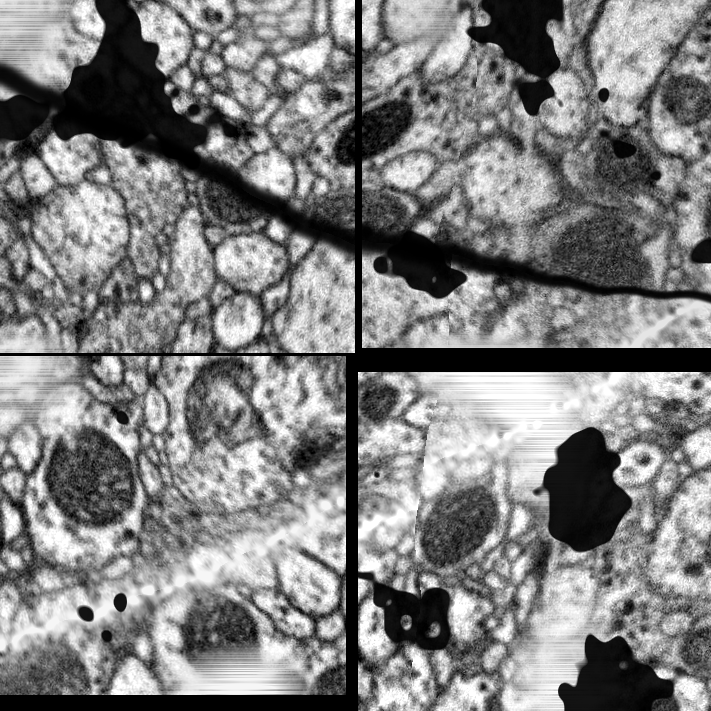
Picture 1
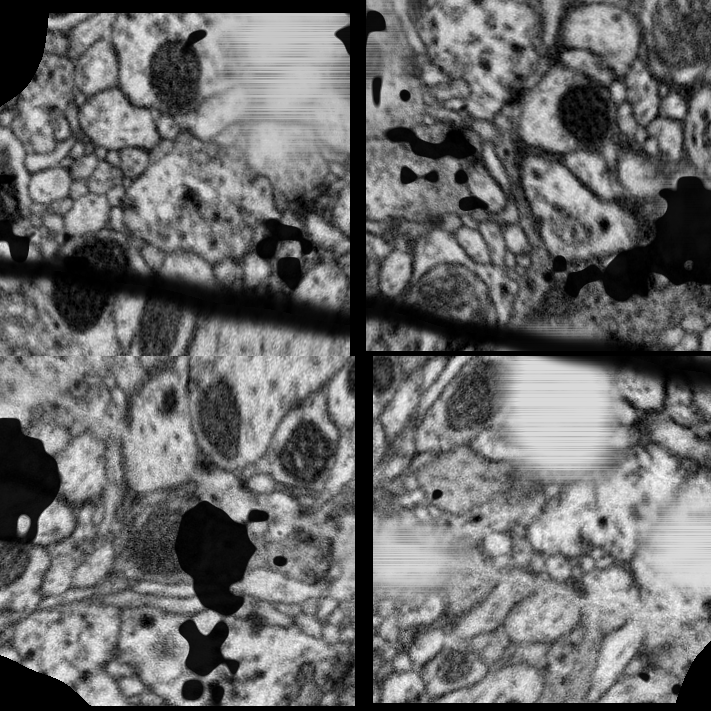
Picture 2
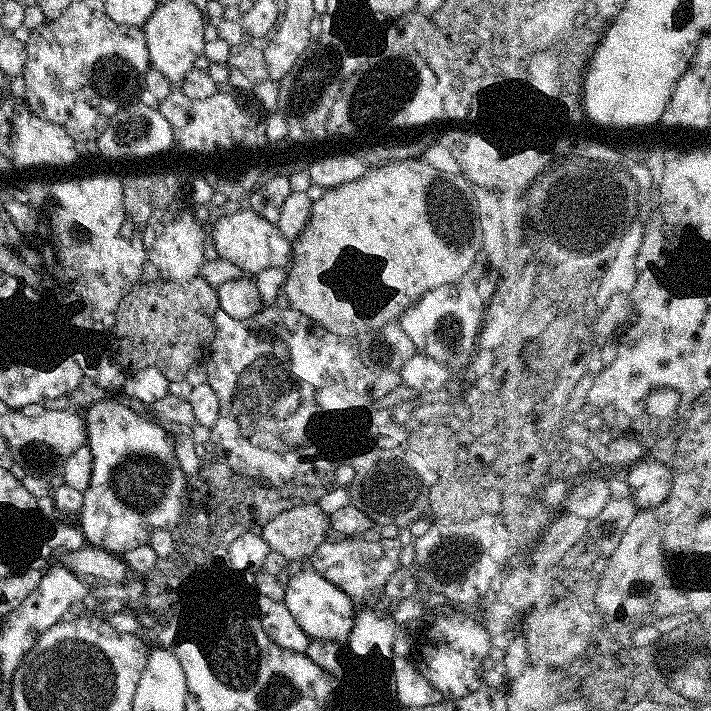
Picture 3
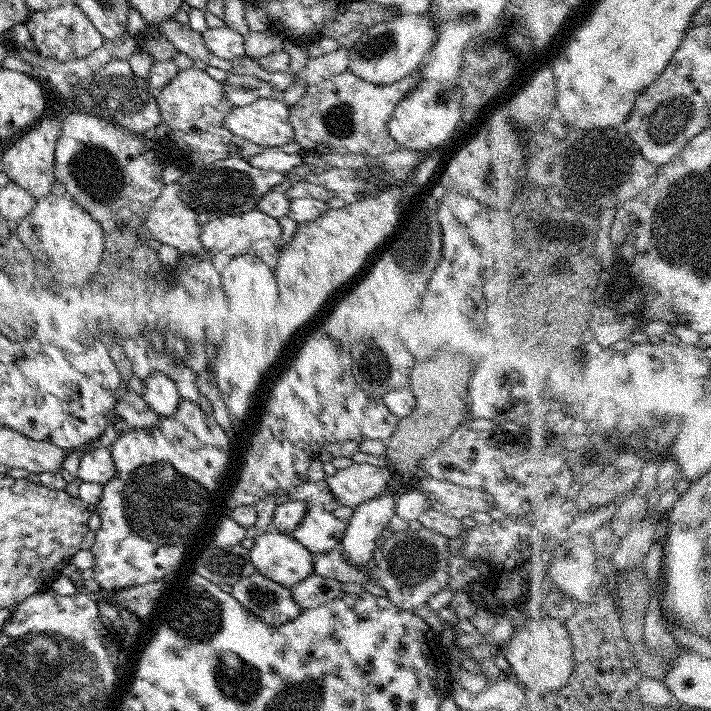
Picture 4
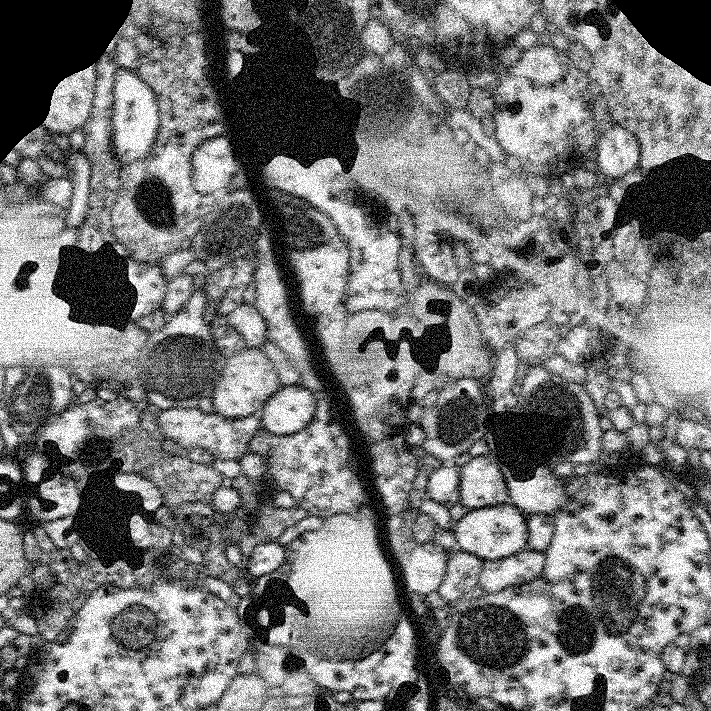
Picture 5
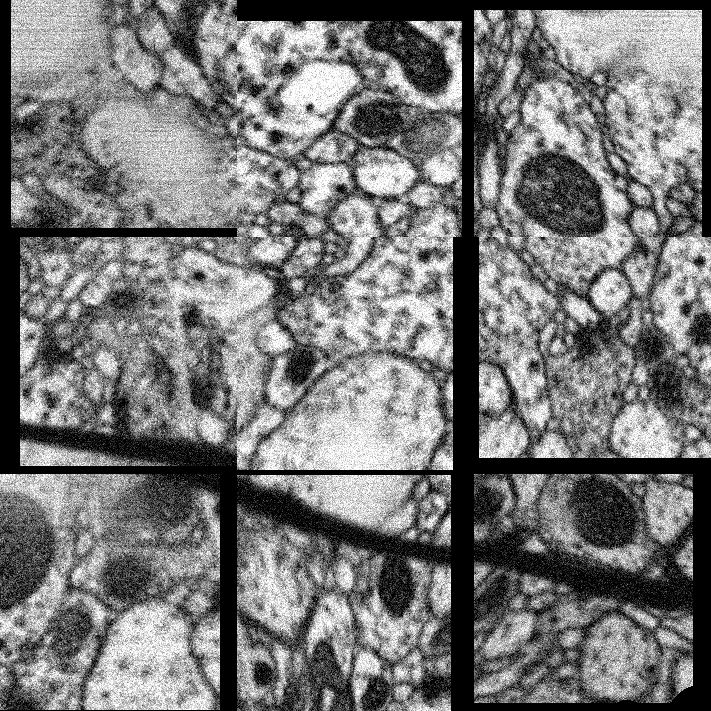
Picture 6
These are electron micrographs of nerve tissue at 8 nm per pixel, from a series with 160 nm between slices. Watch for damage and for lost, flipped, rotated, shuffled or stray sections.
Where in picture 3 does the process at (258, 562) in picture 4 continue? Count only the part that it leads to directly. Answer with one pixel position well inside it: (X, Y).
(322, 611)

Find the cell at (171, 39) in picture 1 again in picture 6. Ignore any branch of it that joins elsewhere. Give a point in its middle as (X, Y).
(620, 661)

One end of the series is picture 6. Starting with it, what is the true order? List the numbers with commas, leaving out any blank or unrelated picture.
6, 4, 5, 1, 3, 2

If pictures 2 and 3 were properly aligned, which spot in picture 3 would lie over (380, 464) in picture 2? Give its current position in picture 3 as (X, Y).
(441, 397)

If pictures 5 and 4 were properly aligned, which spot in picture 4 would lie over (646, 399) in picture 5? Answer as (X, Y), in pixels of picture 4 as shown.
(493, 627)

